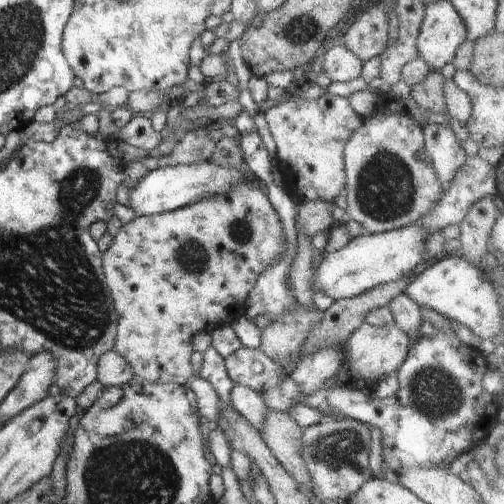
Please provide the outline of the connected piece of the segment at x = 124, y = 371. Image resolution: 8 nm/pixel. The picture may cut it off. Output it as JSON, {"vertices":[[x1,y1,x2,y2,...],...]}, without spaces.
{"vertices":[[112,350,101,355,96,366,96,381,104,388,129,384,135,375,132,366,118,352]]}

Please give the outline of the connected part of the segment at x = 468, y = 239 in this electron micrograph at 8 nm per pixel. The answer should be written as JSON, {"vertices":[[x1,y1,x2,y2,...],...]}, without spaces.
{"vertices":[[485,197,468,210,459,222,461,230,458,240,461,256,470,264,480,267,487,257,490,232,494,222,501,216,498,198]]}

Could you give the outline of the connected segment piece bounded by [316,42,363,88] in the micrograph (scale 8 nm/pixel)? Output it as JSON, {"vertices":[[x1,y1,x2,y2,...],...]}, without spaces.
{"vertices":[[338,42,324,54,324,60,322,60,322,64,316,72,323,71,330,78,334,88,337,82,350,82,350,80,361,76,362,67,362,60,352,50,348,50,348,47,344,46,342,42]]}

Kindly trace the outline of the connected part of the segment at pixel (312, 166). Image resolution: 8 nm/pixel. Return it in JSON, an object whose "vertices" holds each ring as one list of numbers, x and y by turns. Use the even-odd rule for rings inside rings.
{"vertices":[[333,88,324,89,322,95,311,101,287,98,274,107,263,111,268,129,276,143,276,166,283,174,289,192,302,201,326,200,334,202,344,191,346,184,344,147,352,134,362,126,363,119,352,110,347,97,340,96]]}

